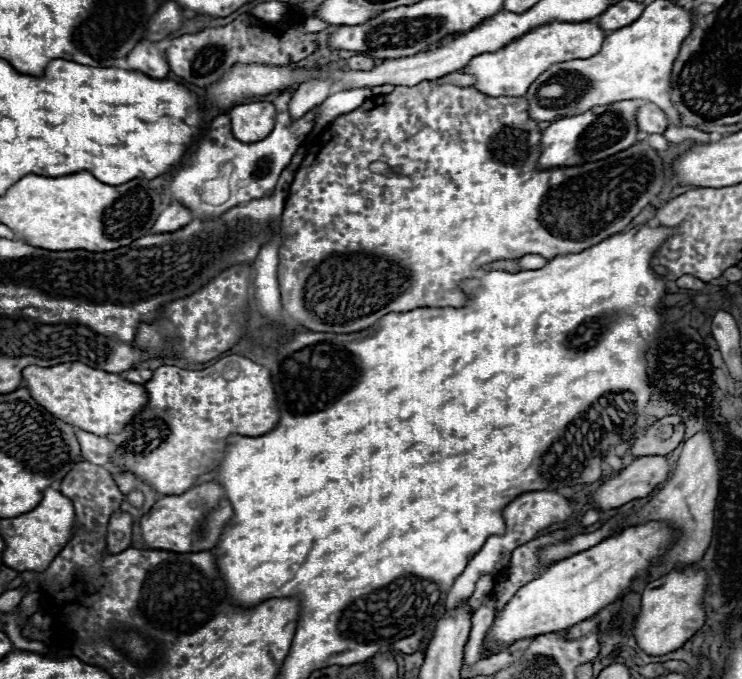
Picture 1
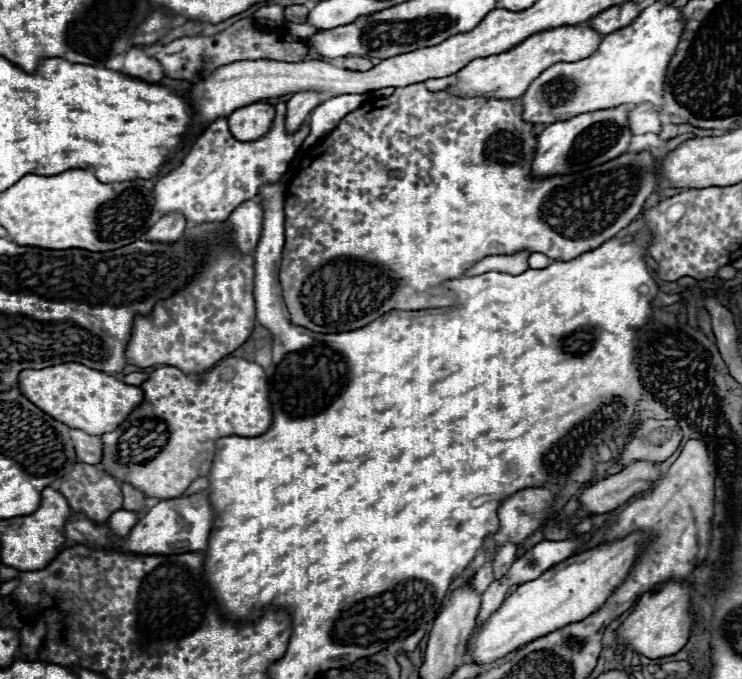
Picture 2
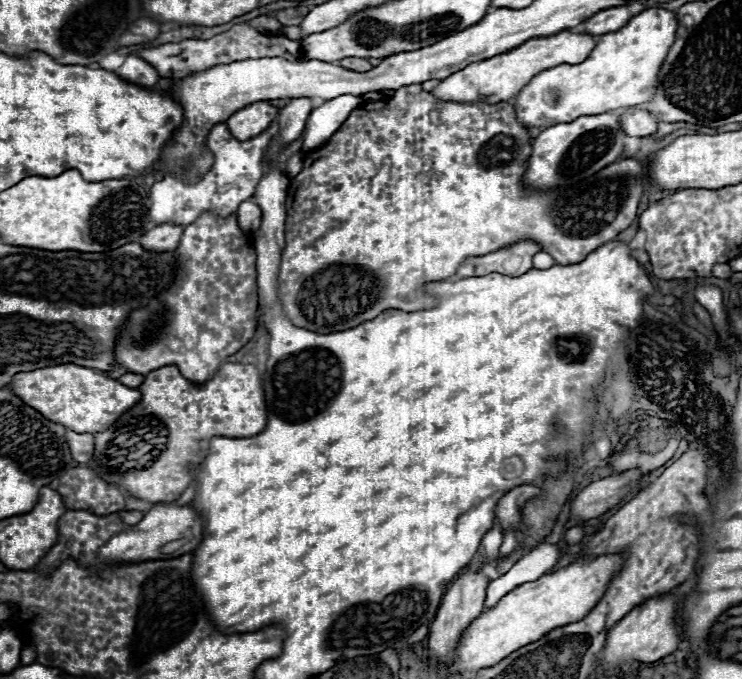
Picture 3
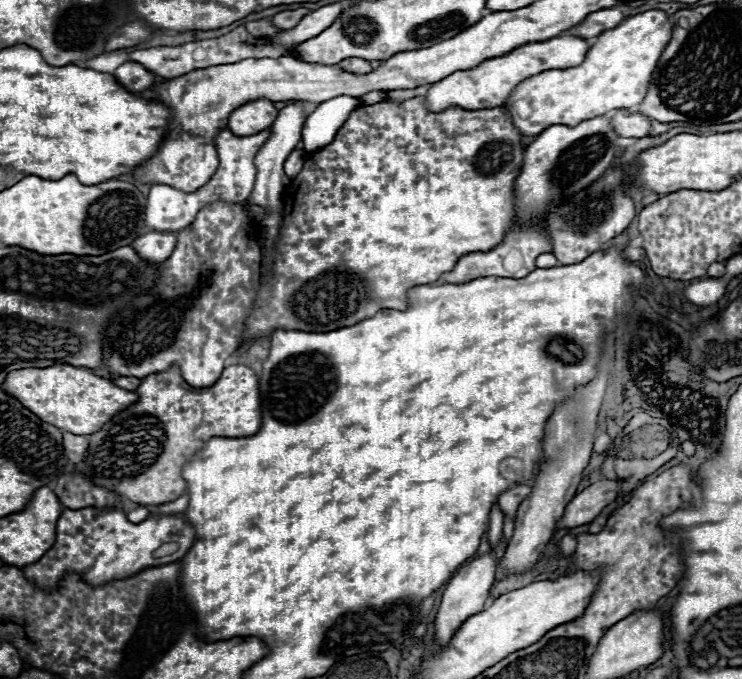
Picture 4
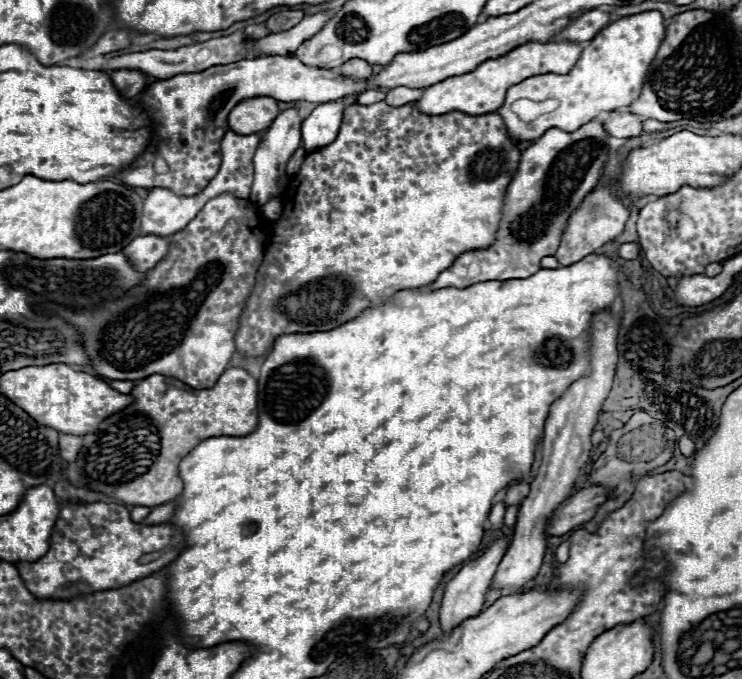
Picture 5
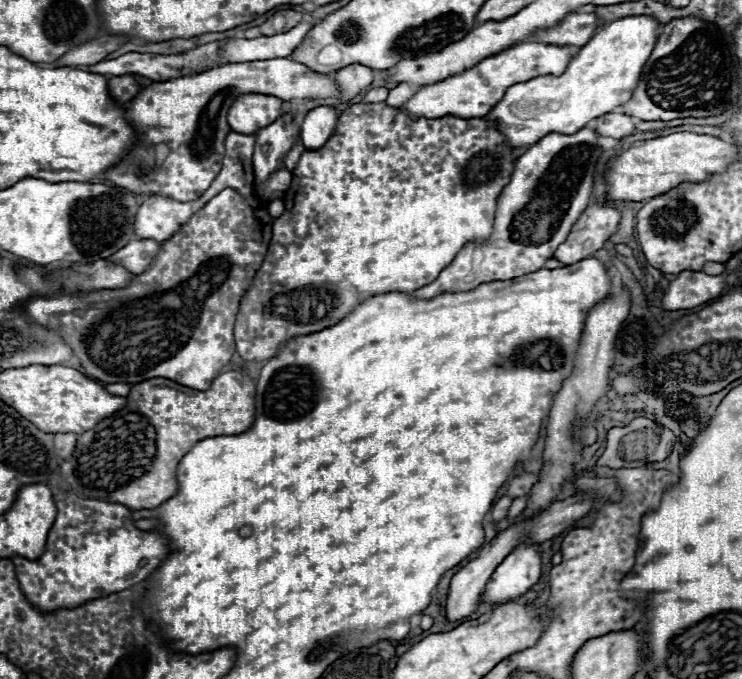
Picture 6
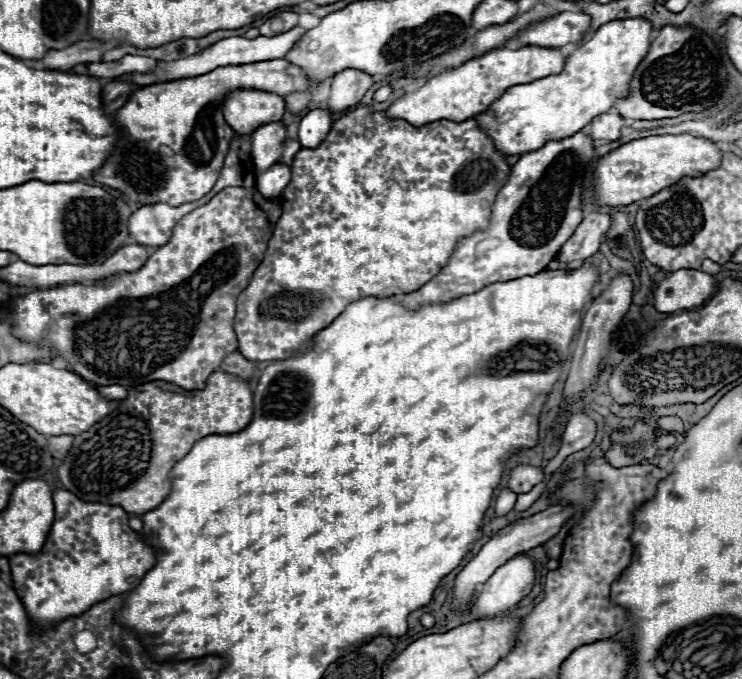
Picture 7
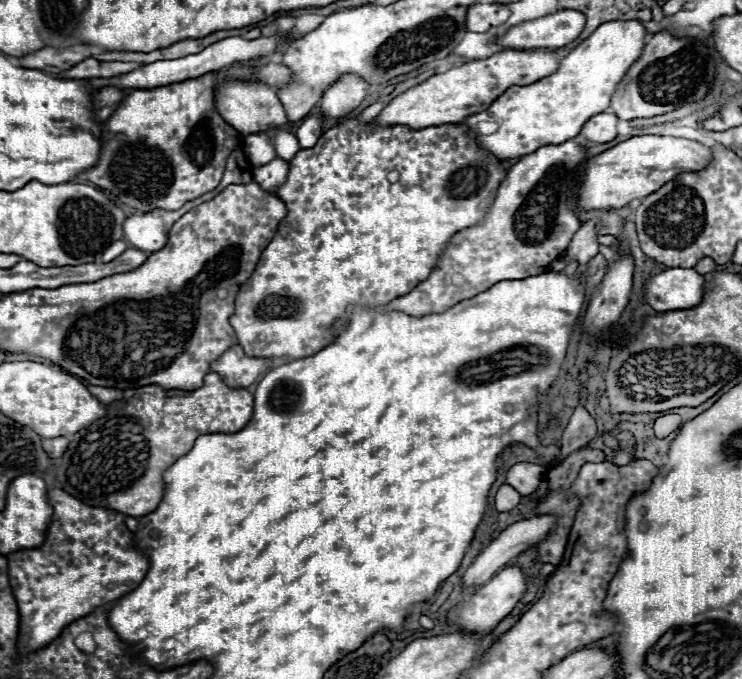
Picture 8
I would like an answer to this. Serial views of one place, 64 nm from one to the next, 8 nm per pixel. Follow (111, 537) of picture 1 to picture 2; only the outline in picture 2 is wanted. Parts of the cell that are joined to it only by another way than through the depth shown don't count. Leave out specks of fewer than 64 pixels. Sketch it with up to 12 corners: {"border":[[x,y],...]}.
{"border":[[120,510],[110,516],[112,534],[124,536],[138,522],[138,514]]}

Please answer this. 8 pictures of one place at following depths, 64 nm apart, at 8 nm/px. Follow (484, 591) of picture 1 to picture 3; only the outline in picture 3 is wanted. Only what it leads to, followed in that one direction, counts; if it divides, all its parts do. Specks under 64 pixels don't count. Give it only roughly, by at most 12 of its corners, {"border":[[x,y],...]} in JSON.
{"border":[[498,518],[484,534],[486,548],[484,574],[496,578],[498,550],[502,544],[502,528]]}

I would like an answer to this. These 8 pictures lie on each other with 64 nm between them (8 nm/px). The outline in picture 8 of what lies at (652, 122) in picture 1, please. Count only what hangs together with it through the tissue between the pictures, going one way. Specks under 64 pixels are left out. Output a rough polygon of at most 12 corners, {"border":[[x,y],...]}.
{"border":[[592,116],[580,134],[594,144],[616,138],[616,116]]}

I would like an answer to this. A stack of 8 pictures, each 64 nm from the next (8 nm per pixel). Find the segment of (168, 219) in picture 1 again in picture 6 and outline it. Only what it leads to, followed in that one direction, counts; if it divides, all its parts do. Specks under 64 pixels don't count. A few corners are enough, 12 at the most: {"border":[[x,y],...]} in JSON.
{"border":[[134,240],[108,260],[144,272],[160,242]]}

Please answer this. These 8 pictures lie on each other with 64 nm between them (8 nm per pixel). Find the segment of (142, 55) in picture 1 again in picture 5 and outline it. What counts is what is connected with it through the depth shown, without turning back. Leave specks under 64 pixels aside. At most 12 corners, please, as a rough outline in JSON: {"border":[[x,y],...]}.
{"border":[[138,70],[110,74],[114,88],[124,98],[134,98],[146,86]]}

